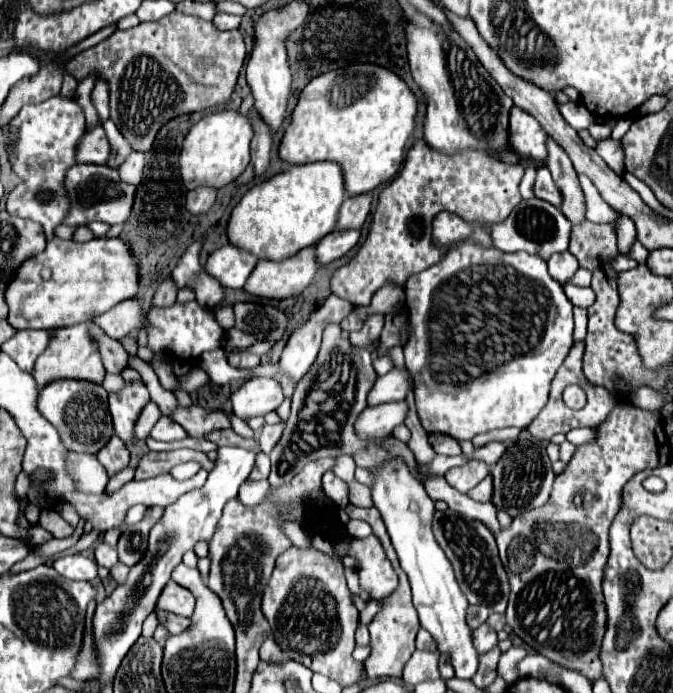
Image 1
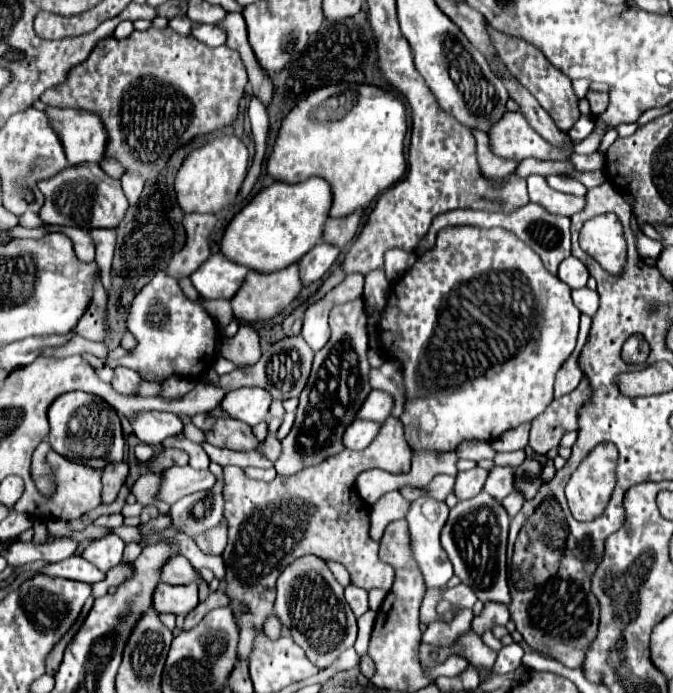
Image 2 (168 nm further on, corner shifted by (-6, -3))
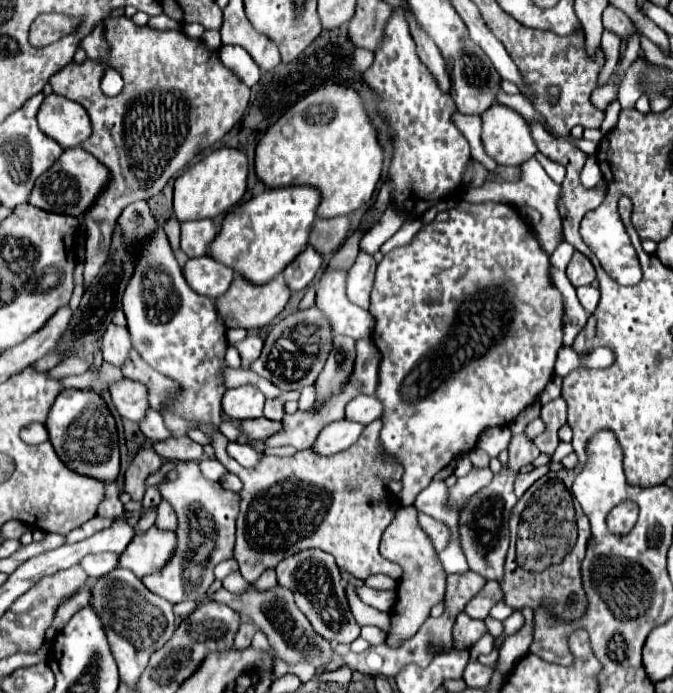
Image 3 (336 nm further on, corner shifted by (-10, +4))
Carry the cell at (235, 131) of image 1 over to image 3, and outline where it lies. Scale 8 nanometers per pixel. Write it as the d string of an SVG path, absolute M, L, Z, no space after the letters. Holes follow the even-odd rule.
M220 147L198 161L194 167L186 169L174 181L174 215L182 221L194 219L214 219L228 209L232 209L246 193L246 177L248 177L248 159L238 149Z

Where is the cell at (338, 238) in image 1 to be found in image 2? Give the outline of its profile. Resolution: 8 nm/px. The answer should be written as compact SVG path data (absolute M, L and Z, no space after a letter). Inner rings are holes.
M320 242L316 244L298 264L300 264L300 272L302 272L302 280L304 280L304 286L308 286L310 282L316 282L320 280L328 270L330 266L336 262L340 254L340 248L338 246L332 246L328 242Z

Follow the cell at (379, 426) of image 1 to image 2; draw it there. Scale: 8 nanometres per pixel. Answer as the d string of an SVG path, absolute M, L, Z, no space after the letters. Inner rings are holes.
M354 420L354 424L350 424L350 428L346 428L346 448L350 450L362 450L366 448L380 432L382 422L374 422L374 420Z

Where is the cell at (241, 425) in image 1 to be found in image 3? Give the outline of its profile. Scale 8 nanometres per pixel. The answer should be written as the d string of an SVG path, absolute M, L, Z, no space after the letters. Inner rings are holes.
M276 397L276 399L266 399L264 417L272 419L272 421L282 421L282 417L284 417L284 401L282 401L280 397Z

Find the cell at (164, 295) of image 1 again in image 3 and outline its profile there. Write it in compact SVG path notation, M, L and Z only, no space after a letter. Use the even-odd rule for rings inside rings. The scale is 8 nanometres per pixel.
M210 219L200 221L186 221L182 223L182 235L180 235L180 249L188 257L202 257L208 251L208 243L214 239L216 229Z

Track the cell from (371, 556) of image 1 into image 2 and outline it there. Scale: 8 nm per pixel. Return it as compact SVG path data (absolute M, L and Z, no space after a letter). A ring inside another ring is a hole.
M390 416L368 448L330 456L322 464L304 468L290 478L276 476L272 482L260 482L248 478L238 466L224 466L224 518L228 522L228 544L222 554L226 564L222 588L232 602L246 606L238 616L240 658L250 658L254 638L264 632L264 622L272 616L280 572L300 556L314 554L344 564L352 584L364 590L382 588L388 592L392 588L394 568L378 556L380 546L368 534L370 508L356 492L354 480L362 470L370 468L406 474L410 470L410 456L412 448L406 442L402 422Z

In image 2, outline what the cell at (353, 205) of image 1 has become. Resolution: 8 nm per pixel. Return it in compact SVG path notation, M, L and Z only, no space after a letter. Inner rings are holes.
M354 212L342 218L328 218L324 228L324 242L330 242L338 248L348 246L358 232L360 218L362 218L362 212Z

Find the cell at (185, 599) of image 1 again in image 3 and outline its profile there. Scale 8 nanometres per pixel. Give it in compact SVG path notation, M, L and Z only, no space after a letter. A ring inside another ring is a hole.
M186 461L176 465L178 479L166 481L160 487L164 499L170 501L172 509L178 515L176 539L178 549L170 557L170 561L152 575L142 577L142 583L156 595L164 597L172 605L186 599L202 599L208 587L214 581L214 567L232 557L234 539L236 539L236 517L240 511L240 495L224 489L218 481L212 481L200 473L198 463Z

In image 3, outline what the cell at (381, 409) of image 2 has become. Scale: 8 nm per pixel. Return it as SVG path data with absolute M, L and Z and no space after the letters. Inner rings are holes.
M370 395L370 397L354 397L346 405L346 415L344 417L348 421L368 425L368 423L376 421L380 415L382 415L382 405L378 405L378 399L374 395Z

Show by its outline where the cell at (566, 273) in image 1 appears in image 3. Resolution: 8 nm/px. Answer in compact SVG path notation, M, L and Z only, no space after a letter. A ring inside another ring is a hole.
M574 253L572 261L568 263L568 269L566 269L566 275L570 279L570 283L574 287L582 287L582 285L590 285L594 279L596 279L596 271L594 271L594 265L590 263L588 257L584 257L582 253Z

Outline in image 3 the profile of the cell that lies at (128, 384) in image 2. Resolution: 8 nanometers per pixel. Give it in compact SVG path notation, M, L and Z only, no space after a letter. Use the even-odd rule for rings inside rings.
M110 323L102 335L102 357L118 367L126 361L126 351L130 351L130 333L126 327Z

